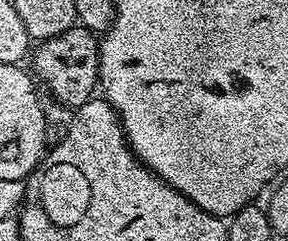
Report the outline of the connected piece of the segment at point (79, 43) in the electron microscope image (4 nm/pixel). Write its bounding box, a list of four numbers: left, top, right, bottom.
[32,24,98,108]

